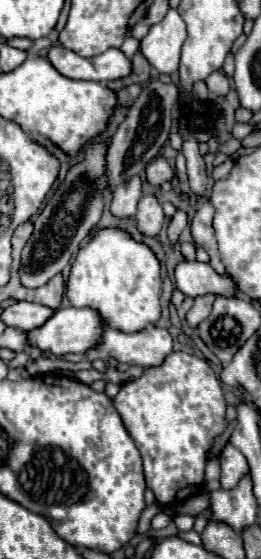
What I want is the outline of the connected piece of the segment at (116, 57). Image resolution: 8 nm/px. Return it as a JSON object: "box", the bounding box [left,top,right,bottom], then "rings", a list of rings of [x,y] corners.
{"box":[48,45,132,81],"rings":[[[54,45],[48,53],[50,63],[70,79],[116,81],[128,77],[132,61],[120,49],[108,49],[96,57],[80,57],[62,45]]]}

